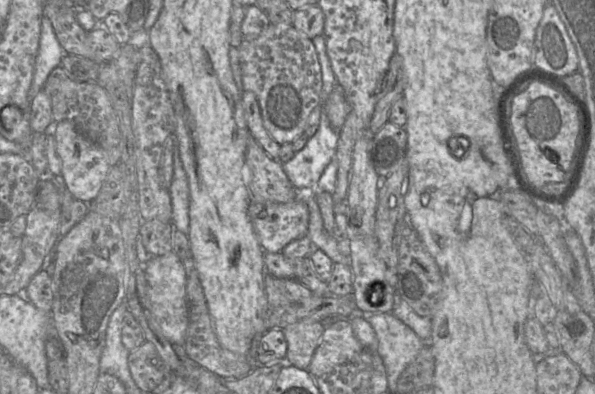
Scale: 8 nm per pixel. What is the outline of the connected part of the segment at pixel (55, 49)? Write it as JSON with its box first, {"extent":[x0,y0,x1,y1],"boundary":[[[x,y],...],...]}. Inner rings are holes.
{"extent":[29,17,67,101],"boundary":[[[43,17],[39,49],[35,59],[33,79],[29,89],[30,101],[44,88],[48,76],[53,69],[61,65],[65,55],[67,54],[61,47],[50,20],[47,17]]]}

